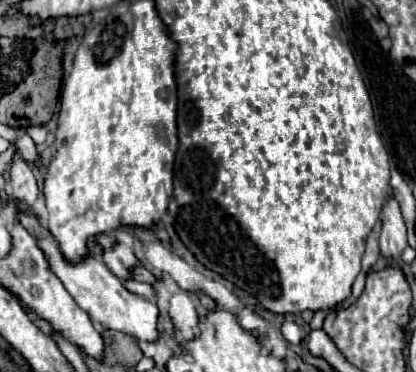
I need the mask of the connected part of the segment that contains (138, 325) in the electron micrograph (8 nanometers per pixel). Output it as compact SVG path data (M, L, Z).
M22 212L22 224L30 230L30 234L34 234L38 238L38 246L42 246L44 254L50 258L50 268L52 272L62 280L62 284L66 286L68 294L76 300L76 304L94 320L98 322L102 328L110 328L110 330L118 330L124 334L130 334L138 340L146 340L146 342L156 342L160 338L158 332L158 316L160 310L154 302L140 298L138 294L132 294L124 288L124 284L110 274L110 270L106 268L106 264L96 258L96 256L88 256L78 264L70 264L62 258L62 252L58 250L58 244L54 242L54 238L50 238L50 232L46 226L42 226L42 222L36 216L30 216L26 212Z

